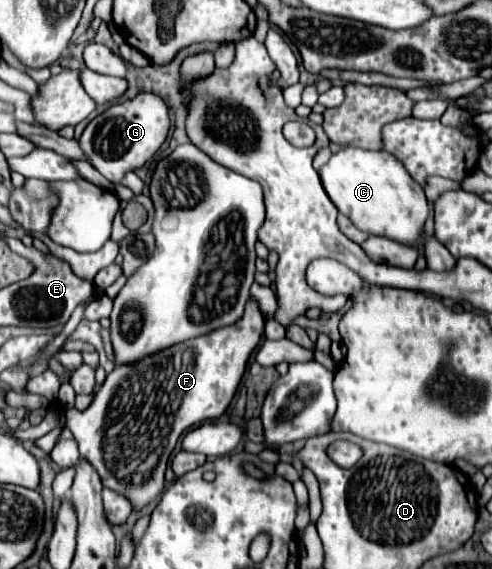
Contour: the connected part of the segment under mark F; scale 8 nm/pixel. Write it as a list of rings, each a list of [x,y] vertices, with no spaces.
[[[250,300],[246,304],[244,316],[232,326],[224,326],[210,334],[186,340],[182,344],[174,344],[170,348],[164,348],[156,354],[144,356],[130,364],[116,364],[114,370],[106,376],[104,384],[100,386],[102,392],[100,390],[96,392],[92,404],[84,412],[78,412],[74,408],[68,410],[66,426],[74,434],[80,454],[100,474],[102,484],[130,498],[134,508],[144,508],[148,502],[152,502],[164,488],[166,464],[182,432],[186,432],[198,422],[216,420],[230,406],[230,400],[246,370],[248,356],[256,348],[262,330],[264,330],[264,318],[258,312],[254,300]]]

